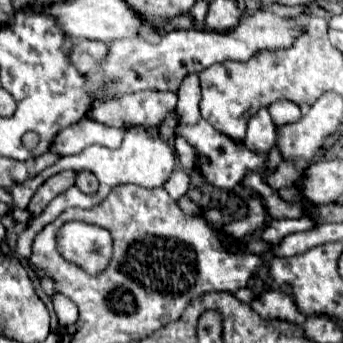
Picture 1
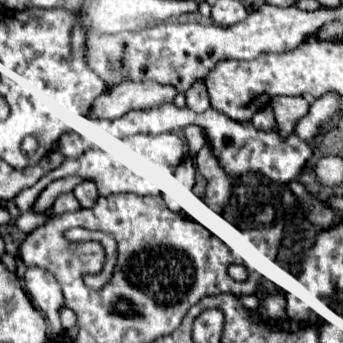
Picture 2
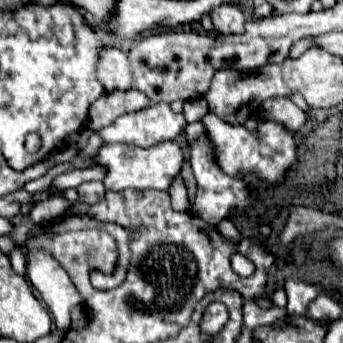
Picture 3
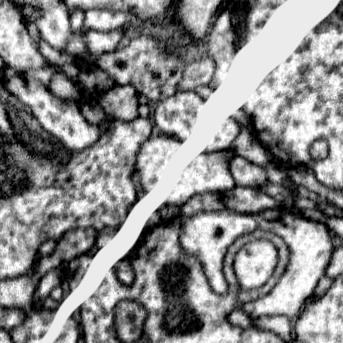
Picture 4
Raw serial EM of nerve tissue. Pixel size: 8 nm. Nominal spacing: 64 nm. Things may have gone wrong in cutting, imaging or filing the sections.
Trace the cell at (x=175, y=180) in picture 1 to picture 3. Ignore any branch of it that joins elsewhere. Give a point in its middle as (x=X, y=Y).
(x=180, y=199)

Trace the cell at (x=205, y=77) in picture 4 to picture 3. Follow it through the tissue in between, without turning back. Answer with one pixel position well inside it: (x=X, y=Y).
(x=114, y=71)

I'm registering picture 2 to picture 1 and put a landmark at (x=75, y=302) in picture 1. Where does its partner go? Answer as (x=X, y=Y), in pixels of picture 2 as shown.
(x=70, y=308)

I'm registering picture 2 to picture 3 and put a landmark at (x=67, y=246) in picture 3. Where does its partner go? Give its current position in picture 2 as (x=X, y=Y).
(x=63, y=252)

